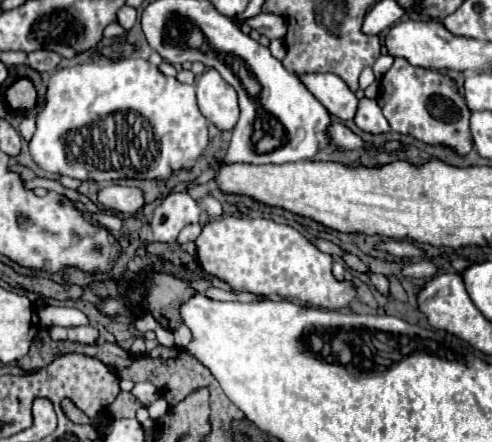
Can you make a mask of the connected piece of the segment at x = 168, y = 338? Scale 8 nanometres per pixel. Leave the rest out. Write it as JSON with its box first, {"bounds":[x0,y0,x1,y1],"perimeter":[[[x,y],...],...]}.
{"bounds":[156,328,176,348],"perimeter":[[[156,328],[156,340],[166,346],[166,348],[174,348],[176,342],[174,342],[174,332],[172,330],[166,330],[166,328]]]}

